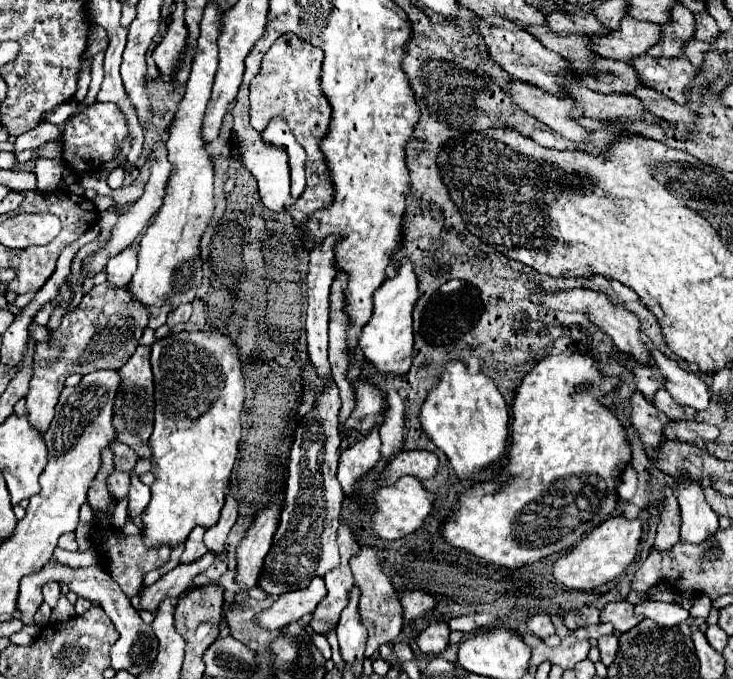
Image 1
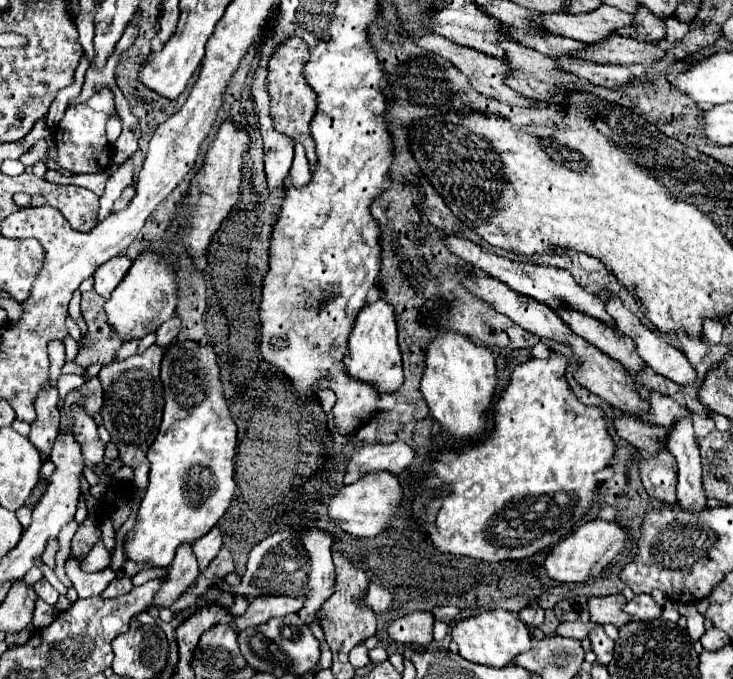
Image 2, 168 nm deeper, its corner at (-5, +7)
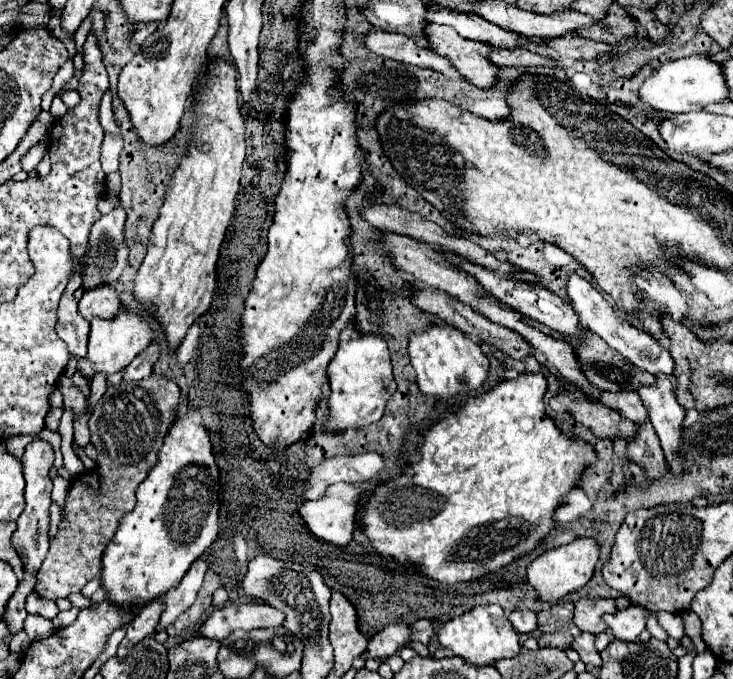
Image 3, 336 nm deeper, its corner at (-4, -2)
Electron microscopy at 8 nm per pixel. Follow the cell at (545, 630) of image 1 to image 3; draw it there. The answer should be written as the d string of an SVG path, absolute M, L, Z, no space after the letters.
M514 610L510 616L508 616L508 620L512 622L512 626L514 626L514 630L518 632L518 634L530 634L530 632L534 632L536 630L536 614L534 612L530 612L530 610Z

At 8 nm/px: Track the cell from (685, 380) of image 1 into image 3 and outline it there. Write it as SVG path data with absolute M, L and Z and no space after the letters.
M572 274L566 282L566 292L568 292L568 300L574 308L574 312L578 314L578 320L580 320L580 326L598 334L610 348L614 348L616 352L622 354L622 358L626 358L630 364L650 372L650 374L658 374L658 372L664 372L668 376L672 376L672 370L674 370L674 362L672 362L672 356L668 354L666 348L662 348L650 334L646 334L644 330L638 330L634 328L628 320L616 316L612 304L584 278Z

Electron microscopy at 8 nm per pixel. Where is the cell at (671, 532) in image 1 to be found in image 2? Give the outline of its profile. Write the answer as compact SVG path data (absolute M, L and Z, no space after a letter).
M659 451L653 457L645 457L639 463L641 469L641 481L645 491L661 501L663 505L675 505L675 471L677 465L673 461L673 455L669 451Z

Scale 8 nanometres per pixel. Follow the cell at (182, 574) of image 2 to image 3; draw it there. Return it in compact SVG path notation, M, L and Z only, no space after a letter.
M160 600L160 602L154 602L152 606L148 606L148 610L140 610L140 618L134 618L134 620L126 626L126 636L124 636L124 640L120 642L118 652L116 652L116 658L118 658L118 660L124 660L124 658L128 656L128 652L132 650L132 646L138 644L142 638L154 634L162 610L164 610L162 600Z

